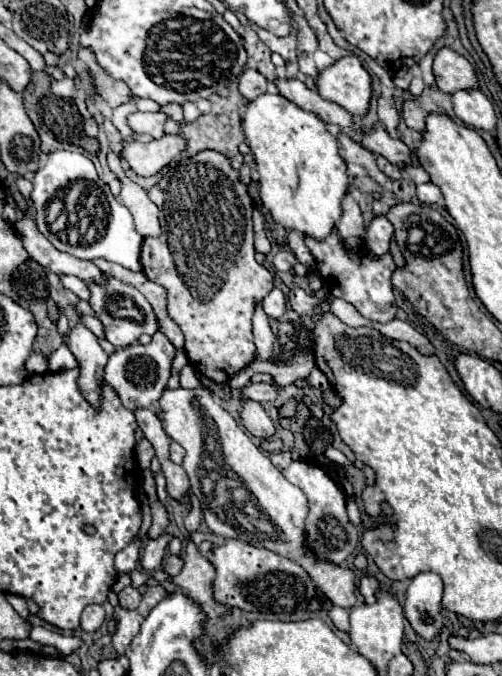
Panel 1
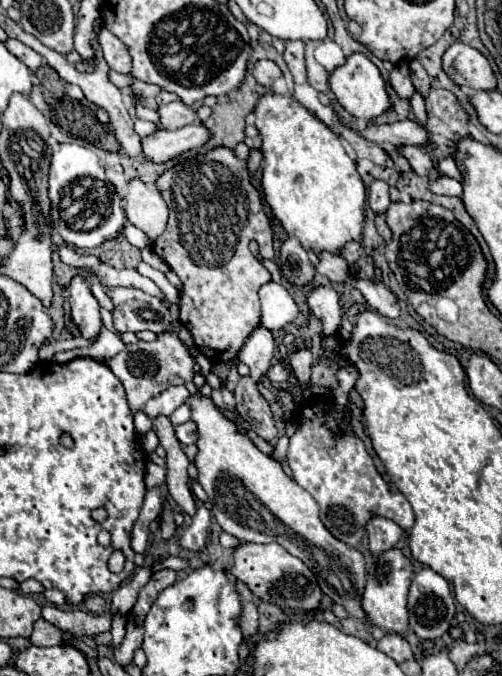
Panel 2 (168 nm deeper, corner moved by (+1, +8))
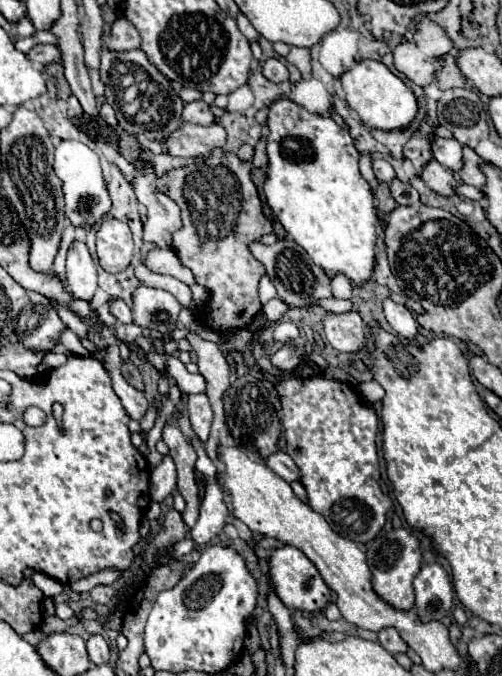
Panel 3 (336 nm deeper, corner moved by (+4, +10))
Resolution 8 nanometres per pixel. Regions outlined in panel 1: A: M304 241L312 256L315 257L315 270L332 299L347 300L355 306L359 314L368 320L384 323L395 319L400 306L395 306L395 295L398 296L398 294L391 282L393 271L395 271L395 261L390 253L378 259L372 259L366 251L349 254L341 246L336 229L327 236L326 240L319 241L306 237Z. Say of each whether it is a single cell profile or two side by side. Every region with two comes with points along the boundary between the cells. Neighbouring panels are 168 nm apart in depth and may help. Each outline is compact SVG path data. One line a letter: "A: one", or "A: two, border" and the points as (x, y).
A: one

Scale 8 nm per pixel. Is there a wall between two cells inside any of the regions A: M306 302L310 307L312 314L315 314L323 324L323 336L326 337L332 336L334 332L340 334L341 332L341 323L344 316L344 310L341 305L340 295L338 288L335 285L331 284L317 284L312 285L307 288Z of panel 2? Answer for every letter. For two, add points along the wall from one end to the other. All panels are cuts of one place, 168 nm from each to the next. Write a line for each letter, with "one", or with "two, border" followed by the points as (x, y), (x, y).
A: one

